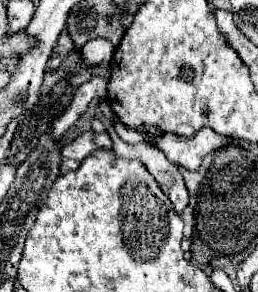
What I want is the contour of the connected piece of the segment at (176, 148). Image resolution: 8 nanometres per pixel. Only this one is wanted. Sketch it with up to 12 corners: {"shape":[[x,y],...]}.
{"shape":[[203,127],[191,139],[161,135],[171,163],[197,171],[205,155],[233,141]]}

